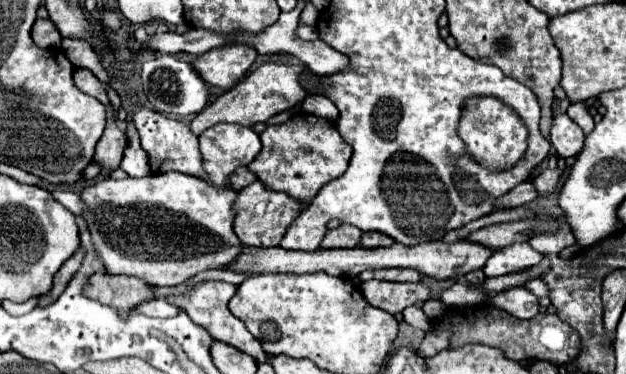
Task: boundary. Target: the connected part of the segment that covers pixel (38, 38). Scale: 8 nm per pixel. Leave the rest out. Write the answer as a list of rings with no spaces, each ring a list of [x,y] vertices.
[[[38,18],[32,26],[32,40],[36,42],[38,48],[56,48],[62,42],[62,36],[58,32],[58,28],[54,28],[54,24],[50,20],[42,20]]]

